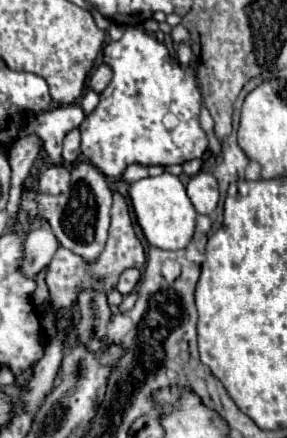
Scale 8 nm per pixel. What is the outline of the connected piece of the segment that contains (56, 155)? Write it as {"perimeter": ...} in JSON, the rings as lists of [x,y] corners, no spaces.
{"perimeter":[[[70,104],[70,106],[58,106],[50,112],[42,112],[34,118],[28,120],[28,124],[22,128],[20,136],[24,134],[40,134],[40,138],[44,140],[44,152],[48,154],[46,160],[50,164],[62,164],[62,140],[64,136],[78,128],[80,122],[84,120],[84,110],[80,104]]]}

